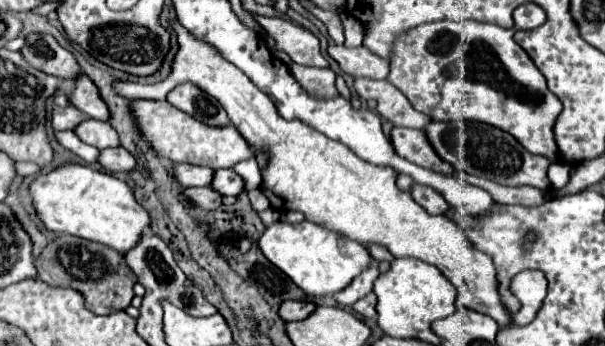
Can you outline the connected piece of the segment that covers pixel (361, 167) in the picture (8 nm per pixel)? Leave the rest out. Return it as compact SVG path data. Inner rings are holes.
M178 21L172 25L178 33L180 51L174 57L170 77L158 85L114 81L112 87L116 95L128 99L166 99L168 91L180 83L192 83L200 87L226 109L232 125L248 141L254 155L264 153L270 159L262 169L260 191L268 197L274 209L300 211L306 221L358 241L364 247L382 245L394 257L414 257L438 267L442 275L448 277L458 289L460 305L490 315L500 327L512 321L516 325L528 325L534 319L536 313L524 307L514 317L504 311L498 299L498 283L492 259L478 251L452 219L426 213L408 193L400 191L396 187L398 171L362 161L346 145L328 139L300 121L284 121L272 105L272 99L254 87L240 69L228 63L210 45L196 41ZM474 299L480 299L482 307L474 307Z

